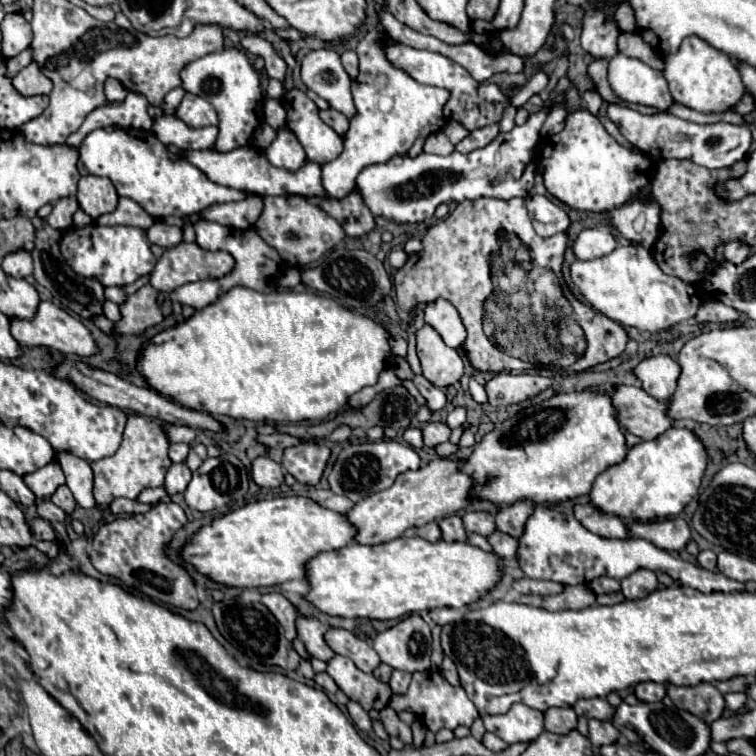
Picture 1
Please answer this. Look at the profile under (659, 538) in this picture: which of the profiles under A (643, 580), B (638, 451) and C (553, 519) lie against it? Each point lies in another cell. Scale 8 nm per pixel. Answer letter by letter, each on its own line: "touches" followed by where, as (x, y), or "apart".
A: apart
B: touches (655, 520)
C: touches (653, 544)

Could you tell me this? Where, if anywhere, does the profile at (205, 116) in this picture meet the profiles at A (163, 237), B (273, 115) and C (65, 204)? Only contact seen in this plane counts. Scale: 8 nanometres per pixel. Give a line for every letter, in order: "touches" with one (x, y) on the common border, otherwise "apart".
A: apart
B: apart
C: apart

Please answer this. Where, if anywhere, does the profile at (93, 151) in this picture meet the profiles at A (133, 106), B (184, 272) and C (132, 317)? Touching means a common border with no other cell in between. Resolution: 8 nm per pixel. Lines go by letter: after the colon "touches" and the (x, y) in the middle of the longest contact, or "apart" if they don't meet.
A: touches (112, 127)
B: apart
C: apart

